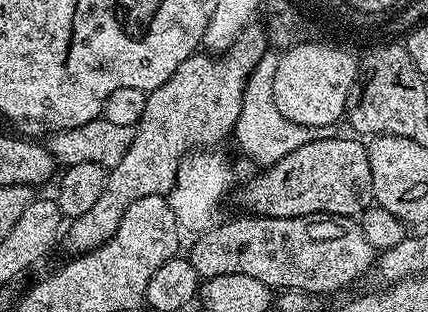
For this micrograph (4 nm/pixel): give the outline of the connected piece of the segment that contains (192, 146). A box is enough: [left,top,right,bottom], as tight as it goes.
[65,26,269,254]

